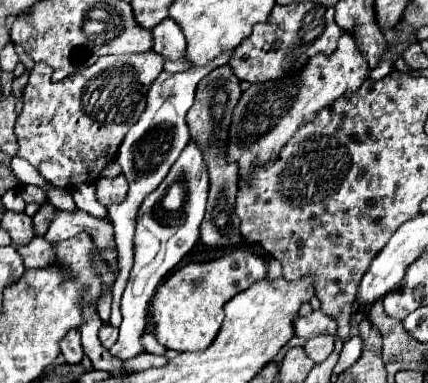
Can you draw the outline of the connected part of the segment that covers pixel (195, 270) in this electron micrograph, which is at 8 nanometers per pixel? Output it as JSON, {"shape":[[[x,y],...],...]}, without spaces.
{"shape":[[[233,248],[211,262],[193,262],[173,272],[151,300],[153,334],[159,344],[177,352],[205,350],[217,336],[223,320],[223,304],[251,284],[267,278],[265,262],[249,250]]]}

